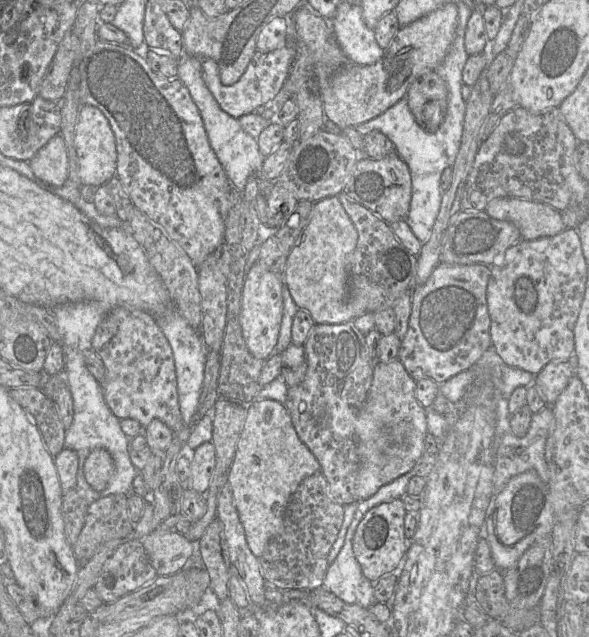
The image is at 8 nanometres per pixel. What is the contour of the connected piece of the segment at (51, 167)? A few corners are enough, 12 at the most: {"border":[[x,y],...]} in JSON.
{"border":[[61,133],[28,161],[46,187],[68,181],[68,149]]}

